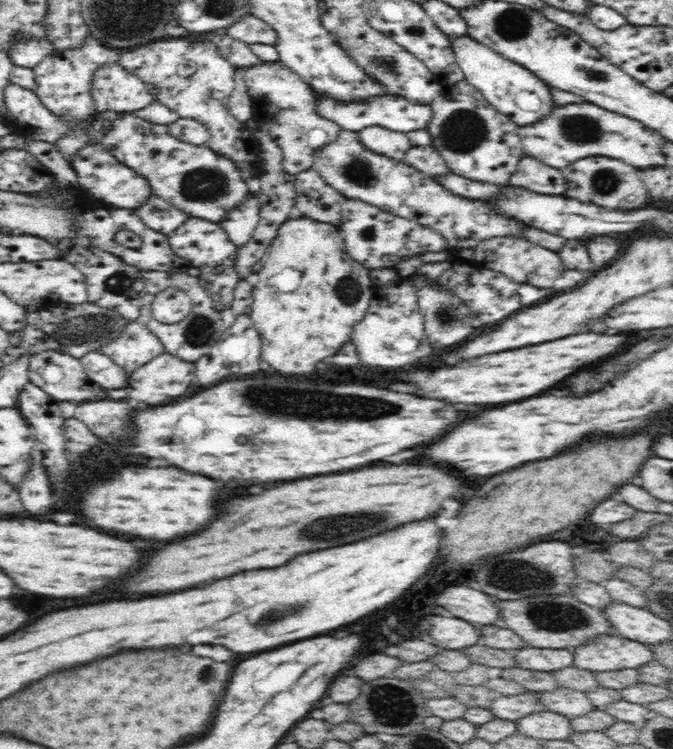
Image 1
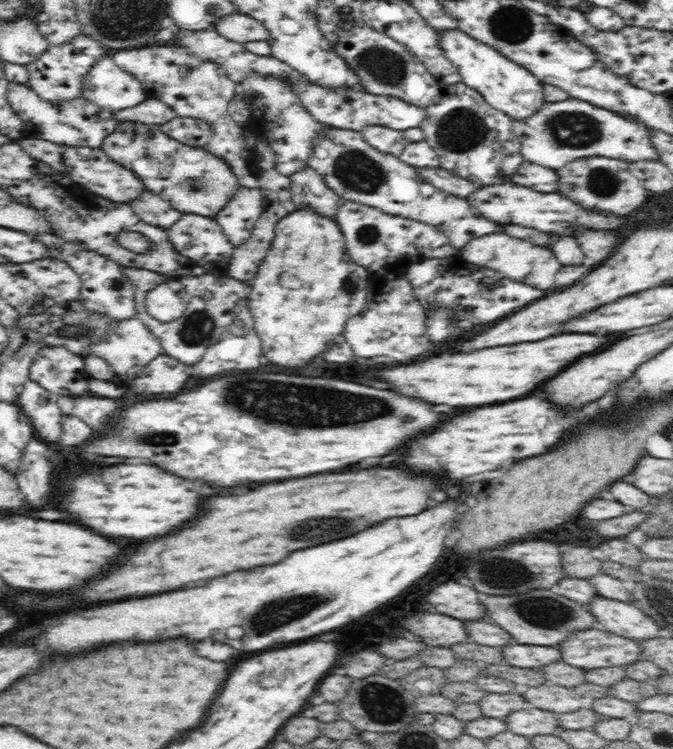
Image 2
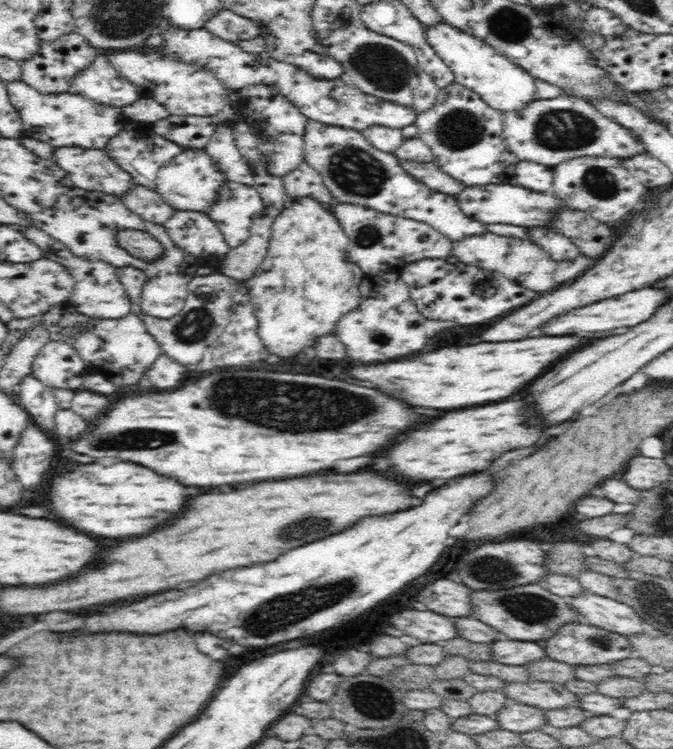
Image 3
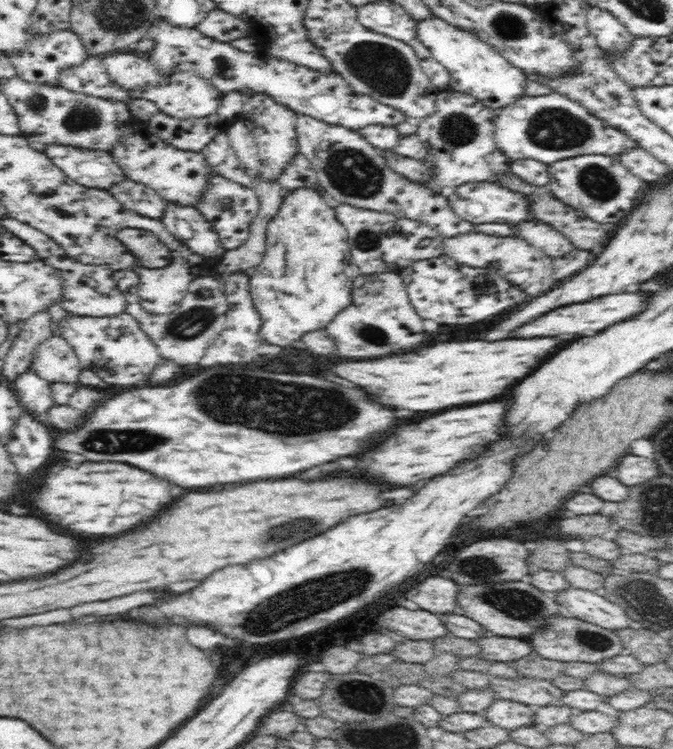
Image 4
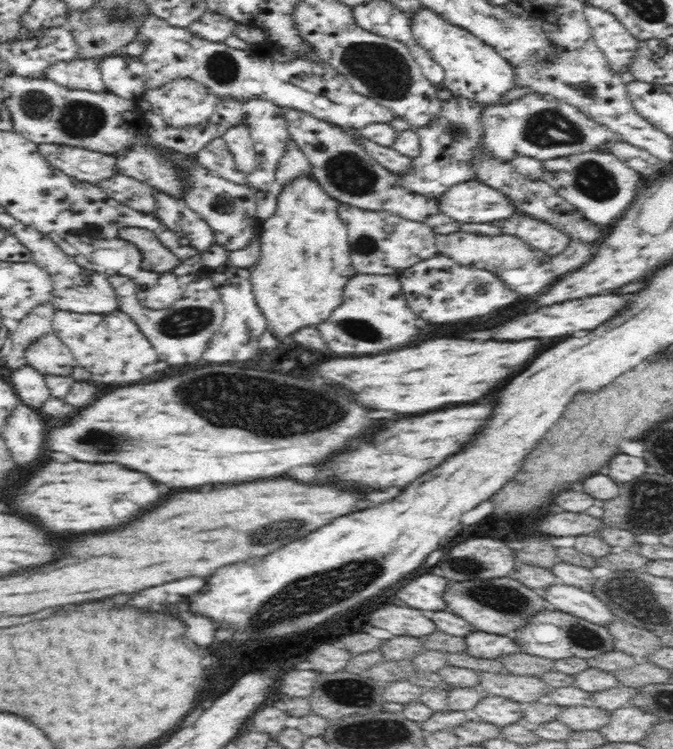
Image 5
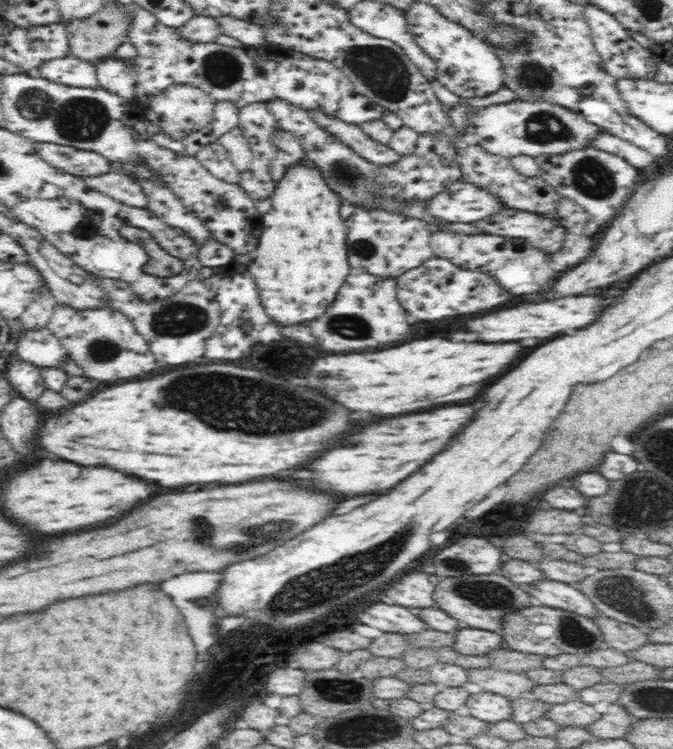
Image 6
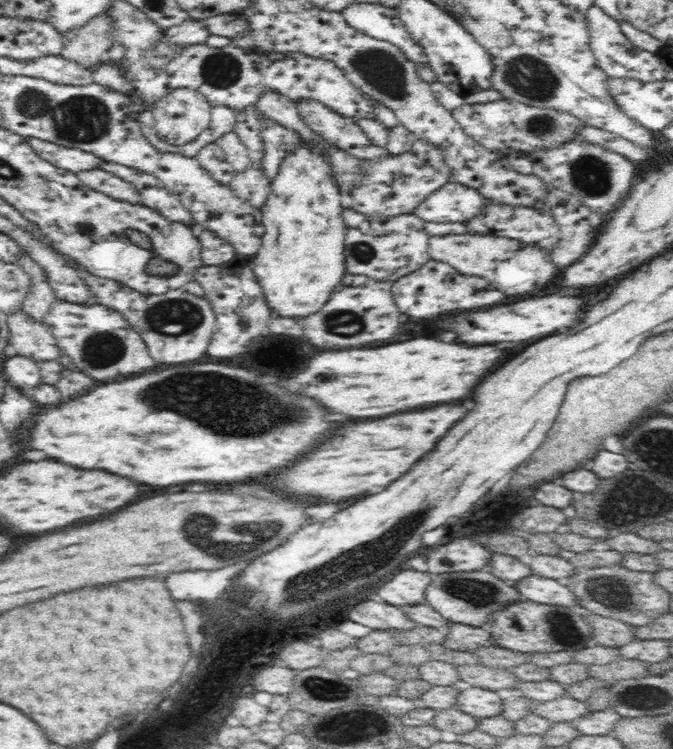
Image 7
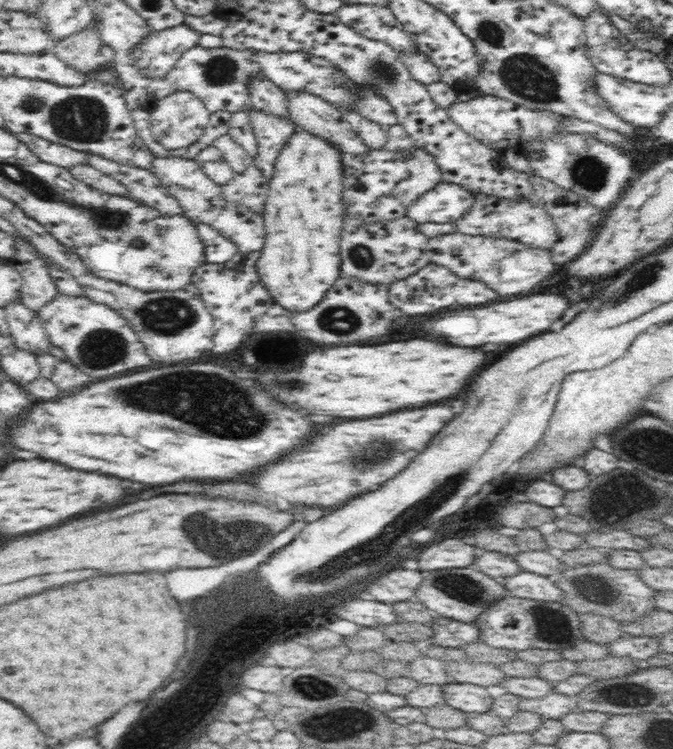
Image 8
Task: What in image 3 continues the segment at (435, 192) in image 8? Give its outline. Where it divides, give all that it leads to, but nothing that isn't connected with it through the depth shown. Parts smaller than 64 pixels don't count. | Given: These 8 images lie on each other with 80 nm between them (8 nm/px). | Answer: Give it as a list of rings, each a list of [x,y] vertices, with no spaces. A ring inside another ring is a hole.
[[[512,182],[490,184],[490,194],[488,194],[488,188],[484,188],[484,186],[466,185],[466,188],[462,190],[462,194],[454,197],[455,200],[458,200],[458,206],[466,216],[476,218],[483,224],[488,224],[488,222],[490,224],[514,224],[514,226],[522,226],[526,229],[528,226],[548,228],[552,224],[550,210],[566,206],[566,203],[562,202],[560,198],[556,198],[556,196],[530,192],[530,190],[526,190],[522,186],[512,186]]]

